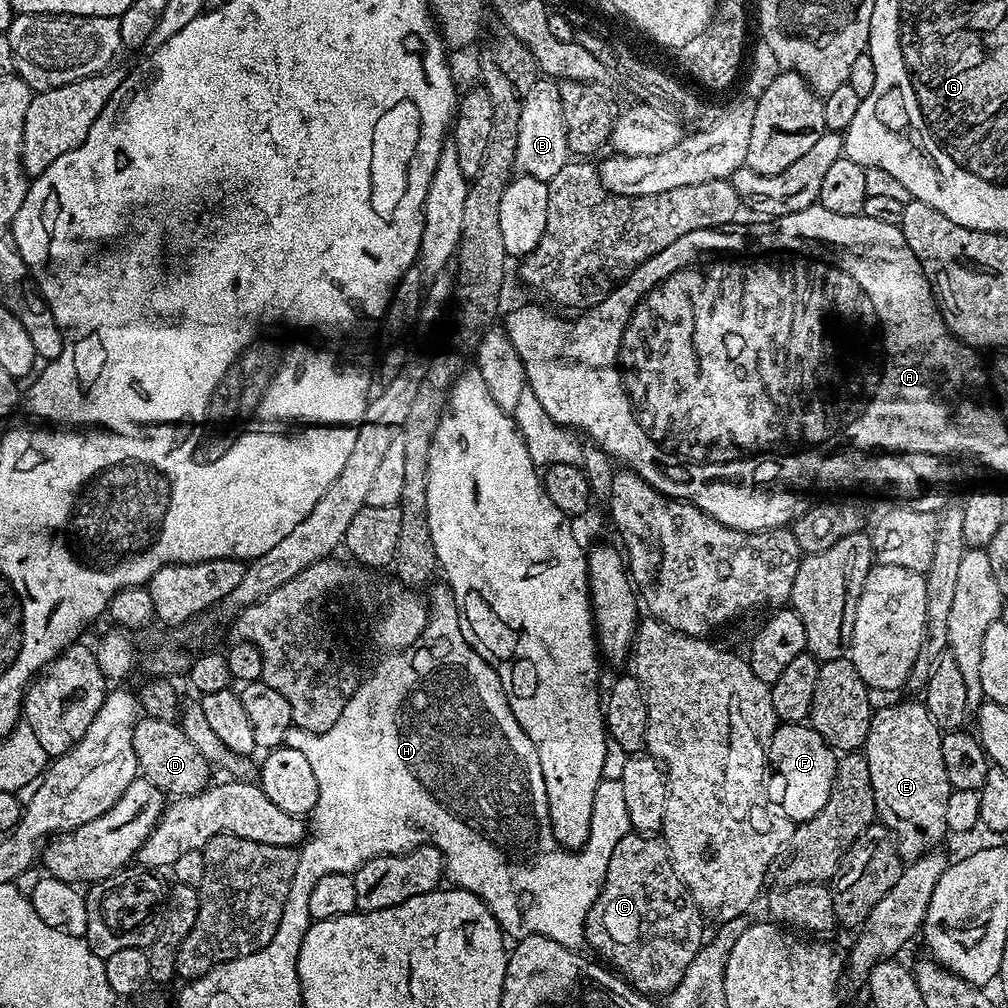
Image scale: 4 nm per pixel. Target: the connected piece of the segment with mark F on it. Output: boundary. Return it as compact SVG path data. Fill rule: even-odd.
M781 723L766 748L767 763L771 771L772 768L776 771L767 777L766 784L779 811L793 822L814 818L814 814L826 806L826 798L830 798L830 790L836 780L837 759L833 748L807 723Z

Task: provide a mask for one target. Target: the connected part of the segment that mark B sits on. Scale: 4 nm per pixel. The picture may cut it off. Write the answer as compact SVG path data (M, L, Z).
M538 78L534 86L524 99L522 106L522 118L518 118L518 150L516 151L516 168L523 175L533 176L535 180L545 182L554 178L558 170L562 170L564 164L569 163L570 153L568 151L568 139L566 138L566 126L564 125L564 115L562 114L562 102L560 101L560 85L551 78Z

